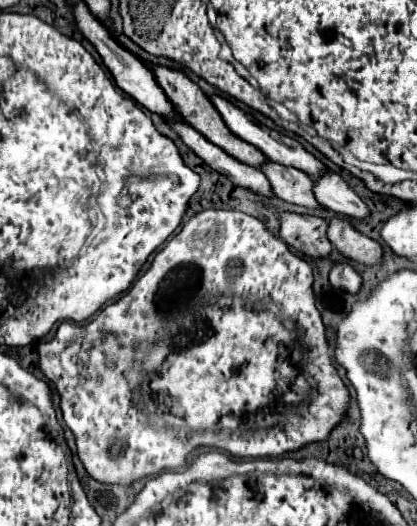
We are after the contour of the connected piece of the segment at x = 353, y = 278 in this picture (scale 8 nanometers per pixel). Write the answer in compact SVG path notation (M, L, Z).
M333 263L331 271L329 271L329 281L335 289L343 289L349 293L357 293L361 287L361 277L347 263Z

